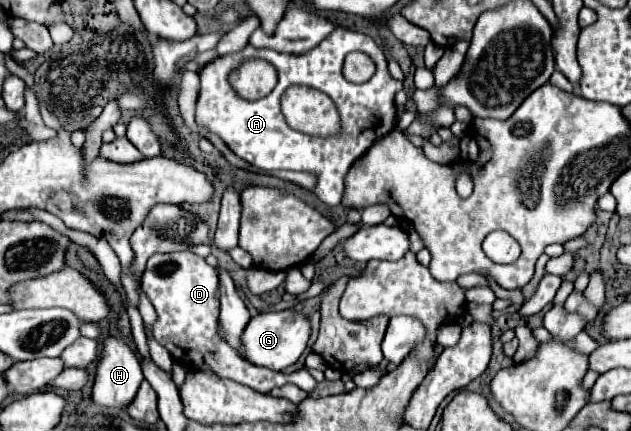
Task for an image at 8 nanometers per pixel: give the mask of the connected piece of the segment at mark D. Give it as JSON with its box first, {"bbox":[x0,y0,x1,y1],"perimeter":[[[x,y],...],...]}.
{"bbox":[142,250,316,392],"perimeter":[[[186,250],[180,254],[154,254],[146,270],[142,274],[142,290],[152,302],[158,320],[154,324],[154,340],[162,344],[170,356],[180,362],[188,370],[210,370],[220,378],[230,378],[238,384],[243,384],[270,392],[274,386],[296,384],[298,388],[310,392],[316,386],[316,380],[308,374],[308,370],[298,370],[294,374],[276,372],[262,366],[252,366],[242,360],[226,342],[220,340],[218,334],[218,314],[220,314],[220,278],[218,268],[210,266],[202,256]]]}

